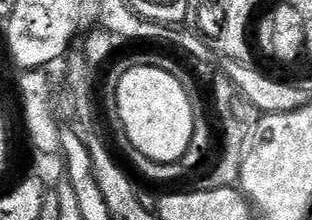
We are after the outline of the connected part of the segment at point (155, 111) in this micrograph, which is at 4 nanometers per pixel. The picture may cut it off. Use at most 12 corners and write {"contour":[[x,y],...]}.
{"contour":[[140,64],[115,84],[145,161],[182,159],[196,122],[182,83]]}

